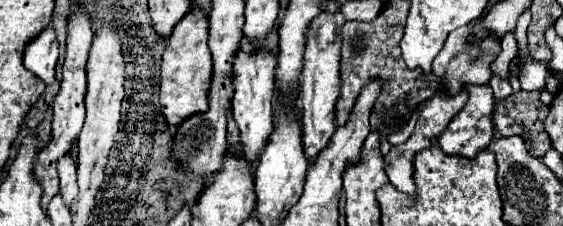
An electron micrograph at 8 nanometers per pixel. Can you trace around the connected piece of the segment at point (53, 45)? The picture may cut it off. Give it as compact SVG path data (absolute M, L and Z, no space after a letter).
M49 24L43 34L37 34L31 42L27 42L25 50L25 68L39 76L45 84L55 80L55 64L59 60L59 42L55 38L55 30Z

